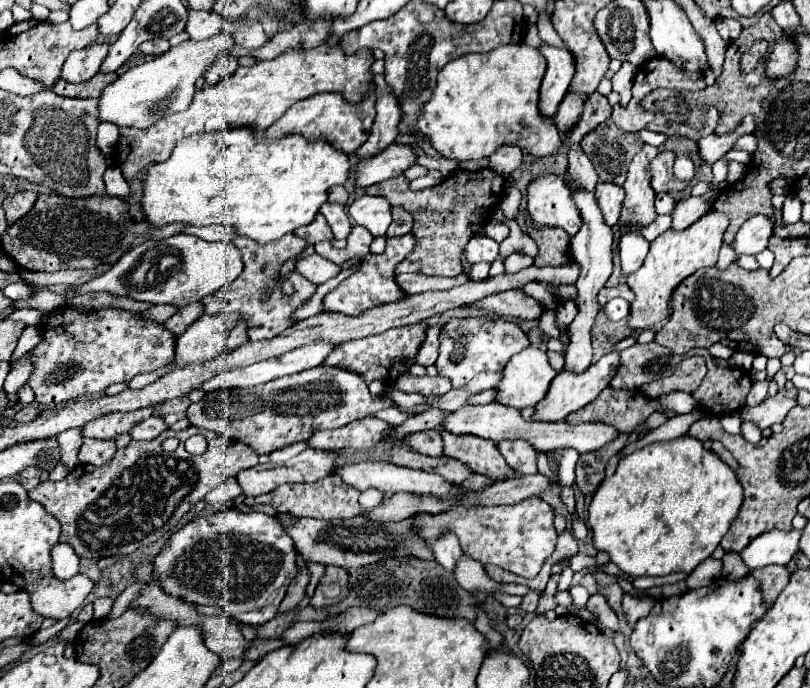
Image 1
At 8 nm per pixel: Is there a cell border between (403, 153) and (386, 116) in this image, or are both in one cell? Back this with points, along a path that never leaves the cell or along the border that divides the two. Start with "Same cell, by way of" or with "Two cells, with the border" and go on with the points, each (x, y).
Two cells, with the border (359, 161), (372, 158), (373, 156), (380, 154), (383, 150), (385, 150), (385, 148), (387, 148), (387, 146), (390, 146), (393, 143)

